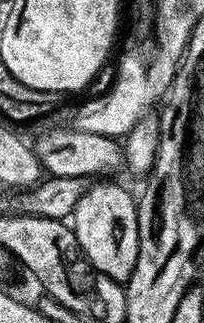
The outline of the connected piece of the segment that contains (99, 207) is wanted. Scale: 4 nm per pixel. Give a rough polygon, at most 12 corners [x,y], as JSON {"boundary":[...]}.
{"boundary":[[120,185],[85,188],[74,214],[97,273],[127,283],[142,231]]}

